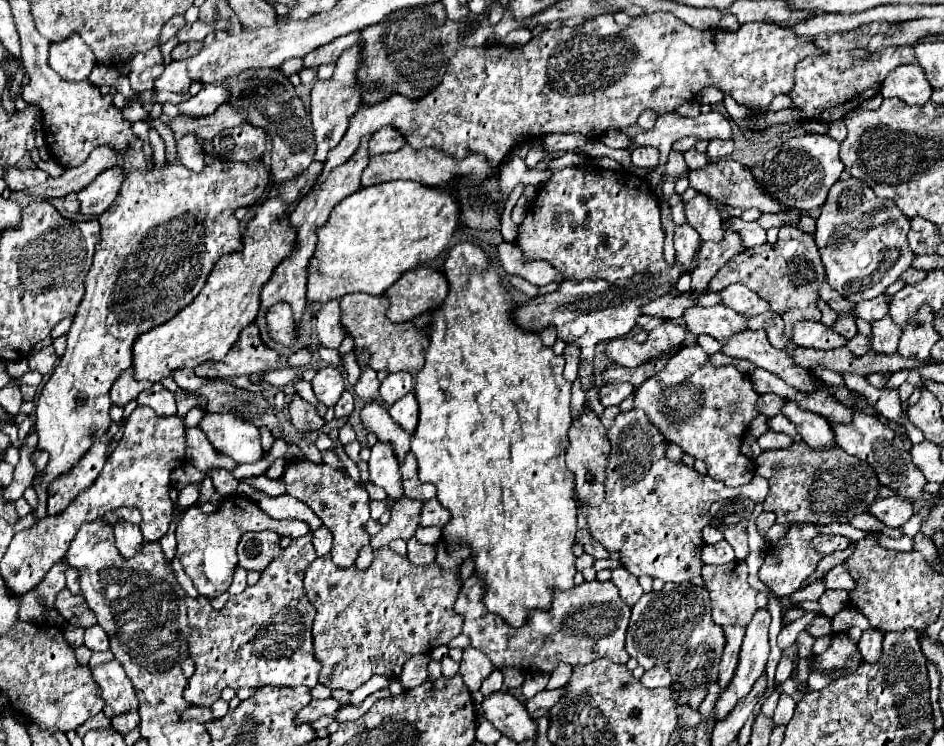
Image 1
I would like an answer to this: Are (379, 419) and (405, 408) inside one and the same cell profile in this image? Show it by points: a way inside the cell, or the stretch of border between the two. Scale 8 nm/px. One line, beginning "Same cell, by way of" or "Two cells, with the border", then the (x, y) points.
Two cells, with the border (388, 409), (391, 418), (403, 430), (405, 430), (405, 432), (408, 432), (411, 435)

